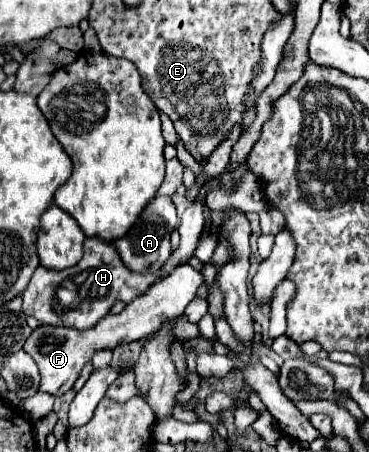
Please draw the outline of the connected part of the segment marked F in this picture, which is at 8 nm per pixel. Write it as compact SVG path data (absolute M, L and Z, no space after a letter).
M180 265L172 275L156 283L146 295L140 295L138 299L128 303L120 315L108 315L106 319L102 319L102 323L98 323L98 327L92 327L90 331L74 331L68 327L50 327L50 325L36 327L24 343L24 351L30 353L30 357L38 365L40 371L38 391L50 393L54 397L62 397L66 391L72 389L82 367L92 359L96 351L114 349L118 345L144 339L150 333L154 333L158 325L164 323L166 319L180 317L186 305L196 297L196 289L202 283L204 279L200 271L192 269L190 265Z

